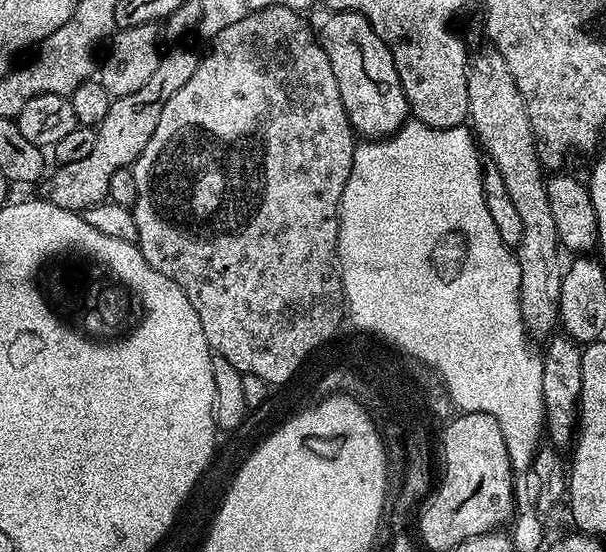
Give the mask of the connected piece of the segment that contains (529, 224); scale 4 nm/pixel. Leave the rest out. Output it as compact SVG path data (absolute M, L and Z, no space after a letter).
M485 45L482 51L472 52L467 77L467 101L468 122L476 142L486 156L489 154L488 158L499 169L499 173L503 173L507 193L523 220L523 241L515 249L520 269L520 315L528 336L535 341L545 341L554 334L560 322L562 281L575 257L561 243L554 218L551 217L545 188L547 175L537 155L537 141L533 137L533 126L529 120L531 112L526 92L519 89L515 77L511 77L507 61L503 61L492 45Z

